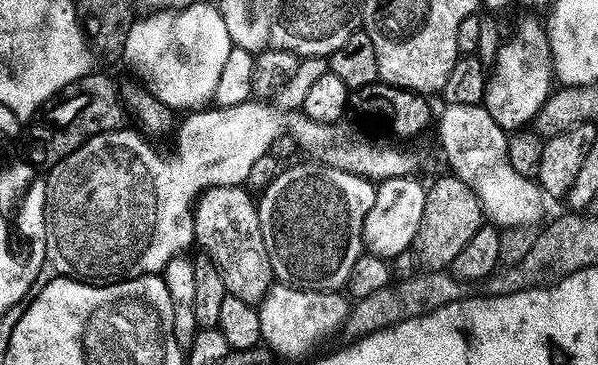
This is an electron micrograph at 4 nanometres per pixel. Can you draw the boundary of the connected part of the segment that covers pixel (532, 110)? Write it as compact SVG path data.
M527 21L511 42L504 44L486 82L485 106L498 127L508 135L526 130L553 94L553 62L551 39L542 24Z

